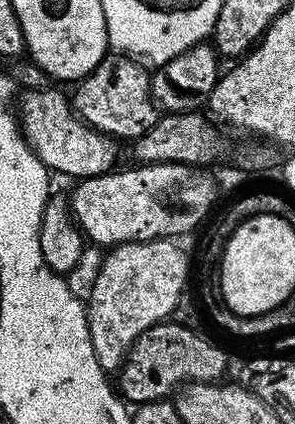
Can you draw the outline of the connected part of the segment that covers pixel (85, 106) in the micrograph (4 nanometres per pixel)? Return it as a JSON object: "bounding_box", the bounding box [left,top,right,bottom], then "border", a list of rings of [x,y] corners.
{"bounding_box":[72,54,159,142],"border":[[[109,54],[95,66],[90,76],[76,85],[77,93],[72,93],[74,112],[95,130],[106,136],[132,142],[142,136],[151,126],[155,126],[159,109],[151,91],[151,76],[134,57],[124,54]]]}

